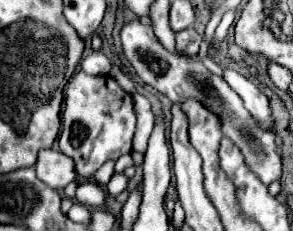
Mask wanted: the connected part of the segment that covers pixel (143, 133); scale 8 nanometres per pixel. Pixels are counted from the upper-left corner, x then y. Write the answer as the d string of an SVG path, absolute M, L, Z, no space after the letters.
M133 94L133 102L135 102L135 116L137 116L137 130L135 130L135 136L133 136L133 148L137 152L145 152L147 150L147 140L153 132L153 126L155 126L155 118L153 118L153 112L151 112L151 104L145 96L141 94Z

